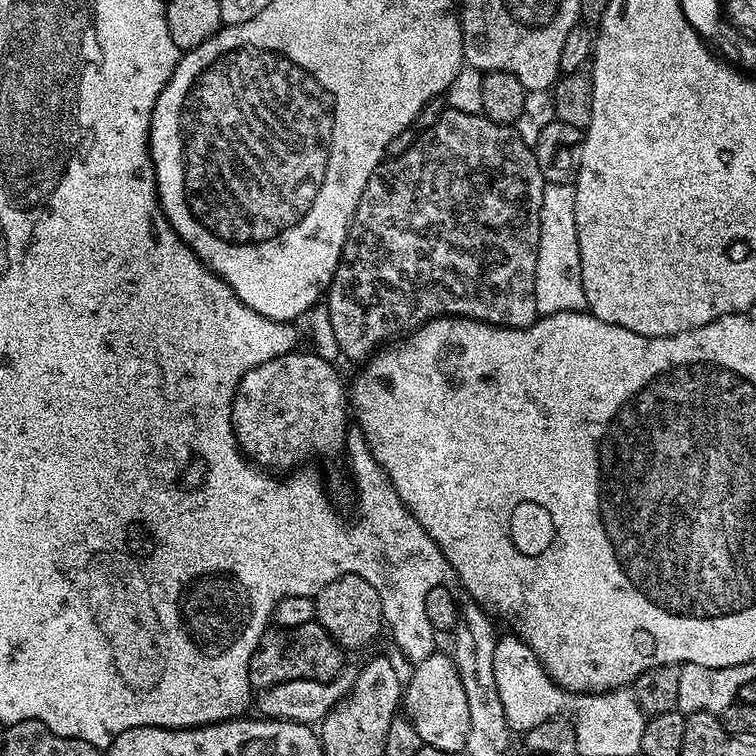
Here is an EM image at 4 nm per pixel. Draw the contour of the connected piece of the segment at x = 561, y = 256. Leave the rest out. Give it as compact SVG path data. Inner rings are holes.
M545 183L540 211L540 241L534 290L544 292L582 293L582 266L578 254L578 230L574 222L574 198L576 189L572 184Z

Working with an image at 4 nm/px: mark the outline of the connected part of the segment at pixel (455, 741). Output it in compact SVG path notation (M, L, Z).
M436 652L433 656L417 662L412 677L409 680L407 677L402 688L403 715L414 726L414 730L418 730L421 745L429 744L434 746L434 750L446 750L450 754L463 753L470 738L470 710L467 709L466 690L462 690L462 677L458 674L456 665L455 659L451 660L450 657Z

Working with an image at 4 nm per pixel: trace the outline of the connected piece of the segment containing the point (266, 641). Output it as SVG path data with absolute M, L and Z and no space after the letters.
M311 622L302 626L269 627L262 634L248 663L248 682L253 689L263 690L282 682L295 680L332 680L346 666L345 649L329 636L321 624Z

